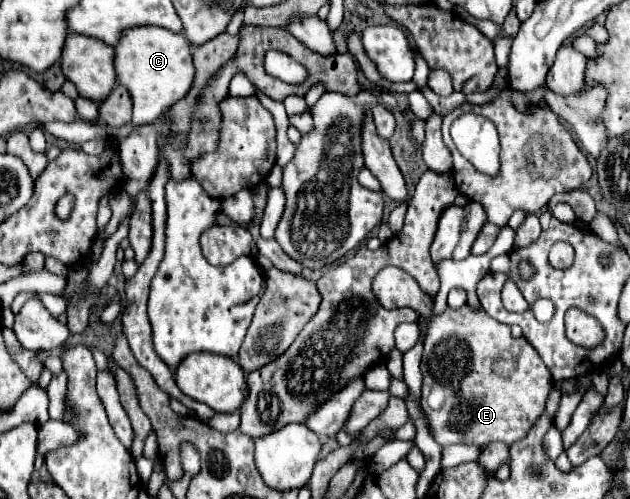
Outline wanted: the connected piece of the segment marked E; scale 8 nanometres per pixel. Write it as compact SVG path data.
M465 303L461 309L447 307L441 315L435 315L431 319L423 347L421 373L421 405L433 429L433 437L441 447L453 443L487 445L493 441L513 445L515 441L525 439L537 419L545 413L547 397L553 389L553 377L533 345L529 345L525 337L515 339L509 325L495 321L483 307L475 309L469 303Z

